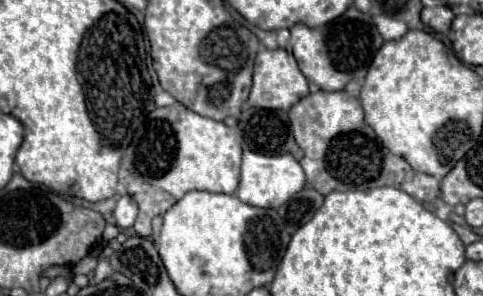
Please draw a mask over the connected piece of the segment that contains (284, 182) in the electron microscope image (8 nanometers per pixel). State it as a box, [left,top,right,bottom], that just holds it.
[236,149,304,209]

